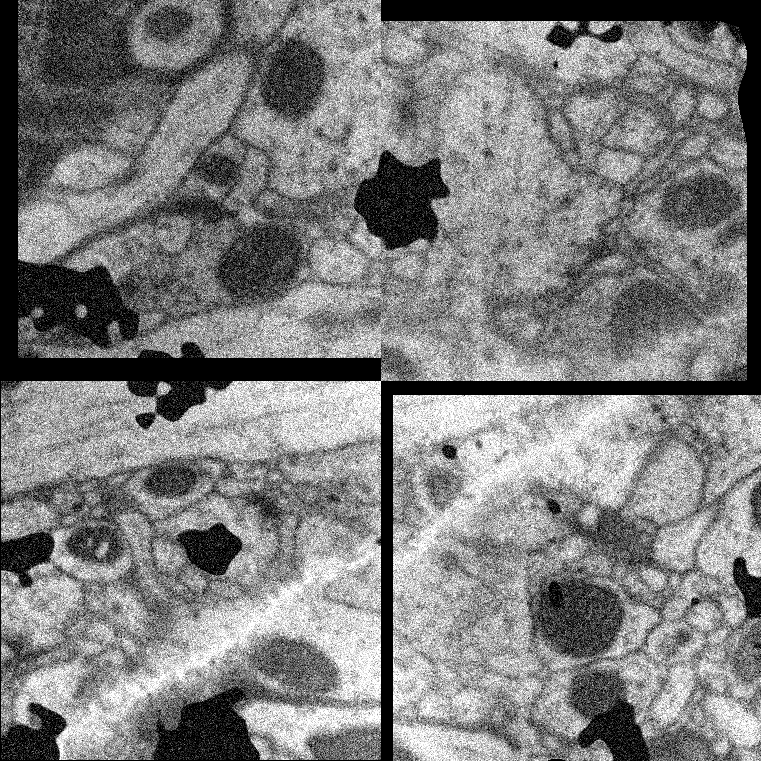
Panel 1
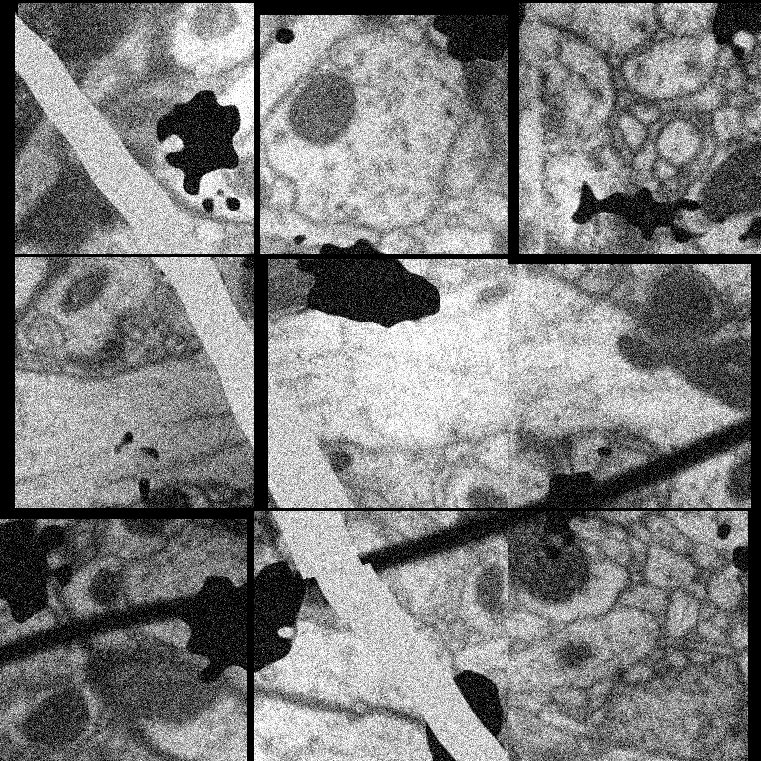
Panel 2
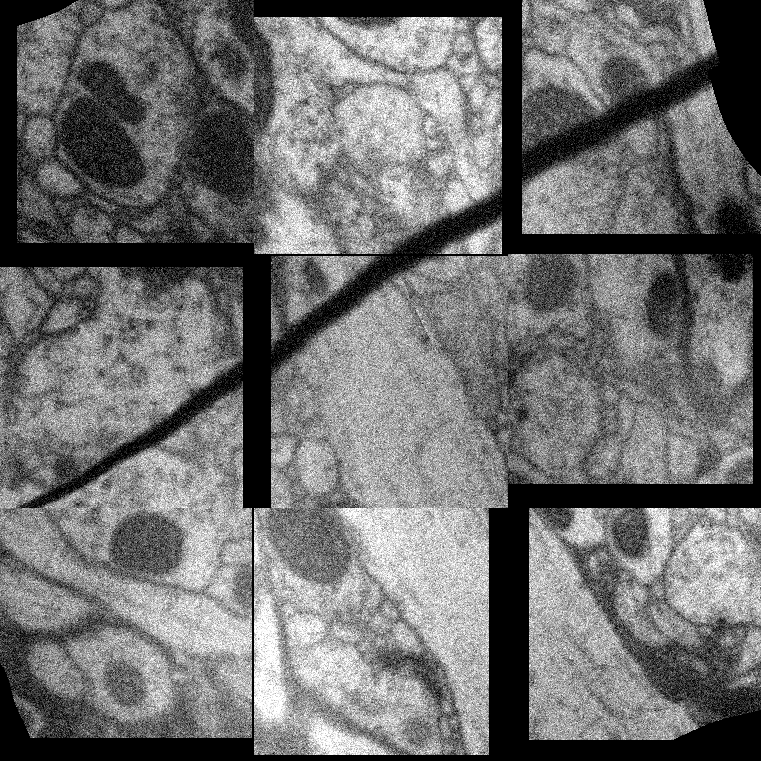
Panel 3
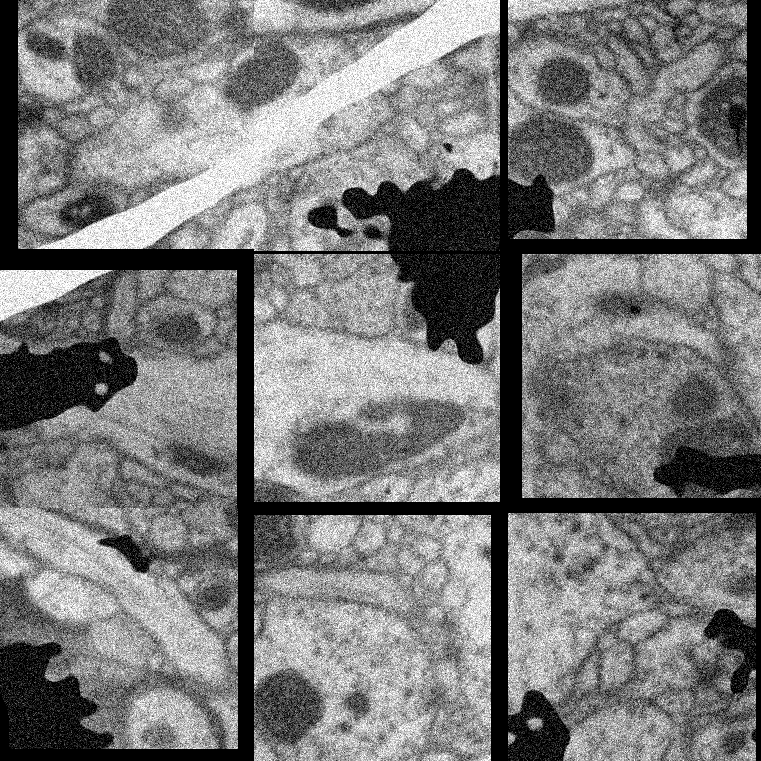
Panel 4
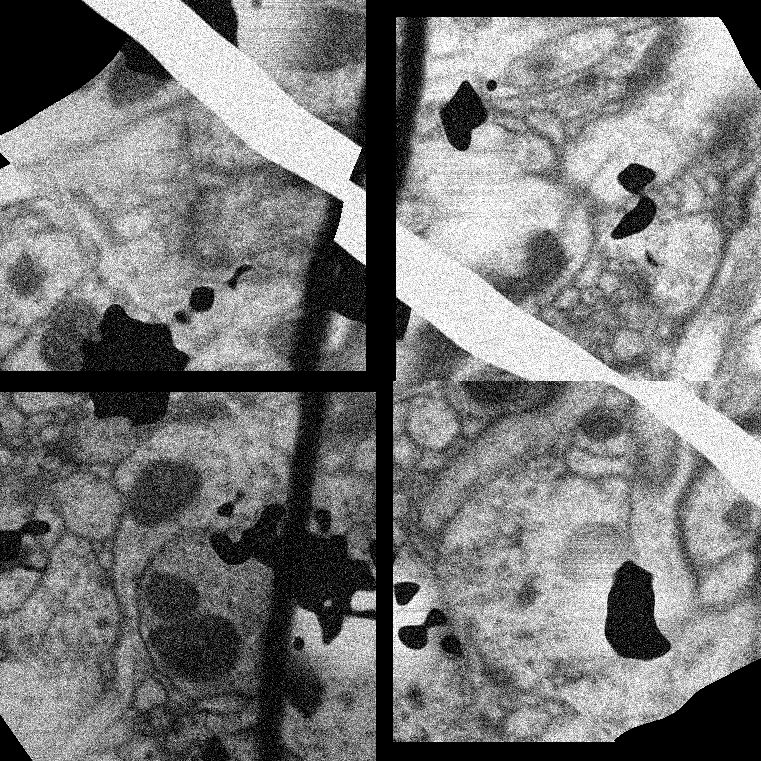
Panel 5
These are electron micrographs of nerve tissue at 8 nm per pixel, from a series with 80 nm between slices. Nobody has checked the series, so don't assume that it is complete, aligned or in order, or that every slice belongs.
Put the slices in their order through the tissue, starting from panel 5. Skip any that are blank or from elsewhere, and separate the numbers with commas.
5, 4, 1, 3, 2

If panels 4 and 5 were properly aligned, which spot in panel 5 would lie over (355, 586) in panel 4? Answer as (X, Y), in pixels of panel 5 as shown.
(452, 492)

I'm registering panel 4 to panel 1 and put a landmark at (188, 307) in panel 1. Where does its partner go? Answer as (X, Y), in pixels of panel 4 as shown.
(180, 496)

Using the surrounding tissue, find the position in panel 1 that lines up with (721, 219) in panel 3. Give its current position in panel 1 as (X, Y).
(371, 733)

